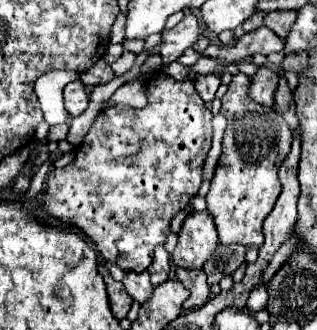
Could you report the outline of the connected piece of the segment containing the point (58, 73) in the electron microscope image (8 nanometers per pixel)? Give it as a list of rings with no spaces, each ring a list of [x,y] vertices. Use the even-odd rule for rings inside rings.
[[[51,70],[35,82],[35,94],[49,126],[57,126],[69,120],[69,114],[63,106],[63,88],[77,78],[79,74],[73,70]]]

